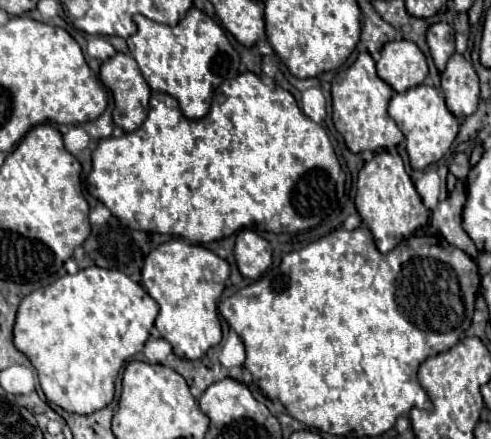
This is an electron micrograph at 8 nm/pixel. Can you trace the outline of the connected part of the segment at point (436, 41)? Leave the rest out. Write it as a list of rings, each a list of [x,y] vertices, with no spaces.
[[[435,22],[427,30],[427,44],[439,72],[445,70],[449,56],[455,52],[455,30],[447,22]]]

